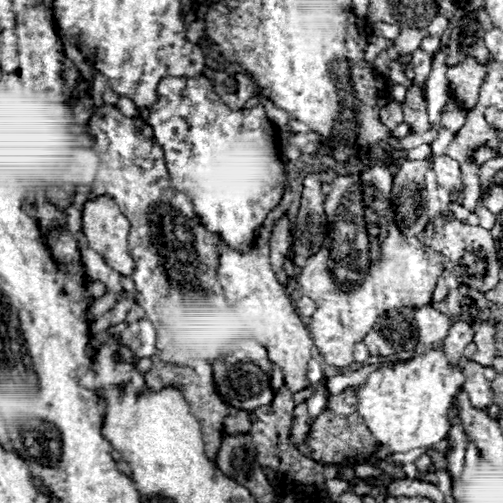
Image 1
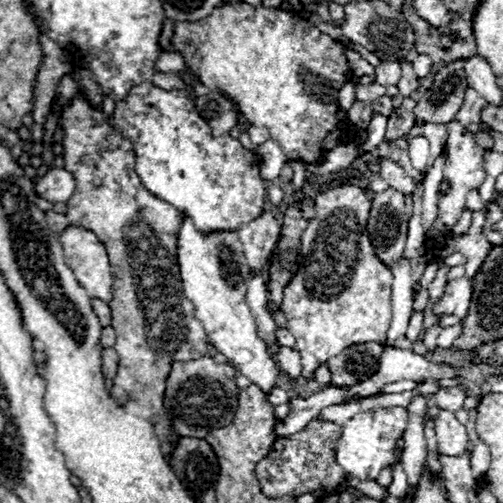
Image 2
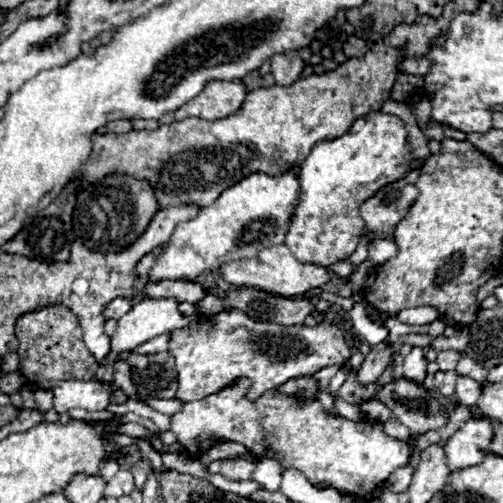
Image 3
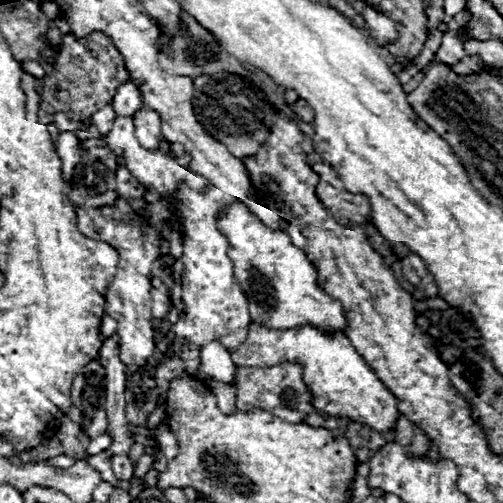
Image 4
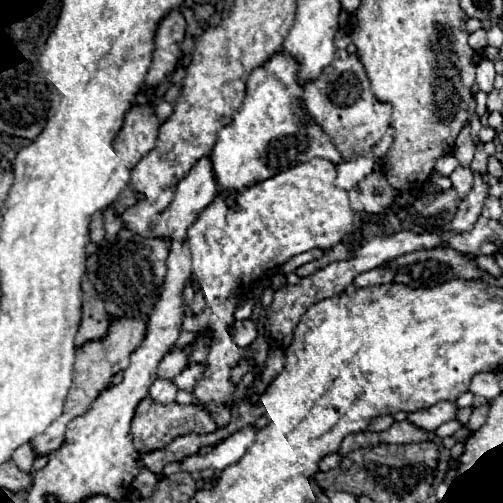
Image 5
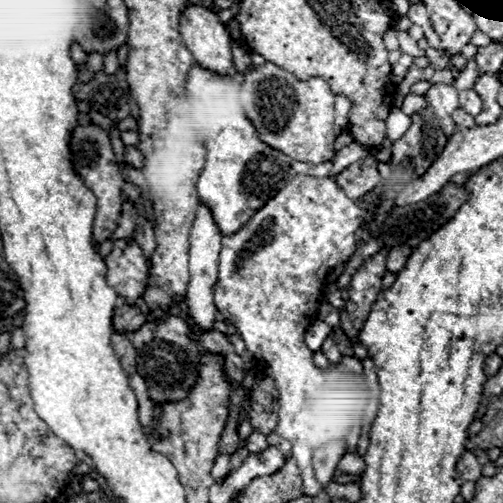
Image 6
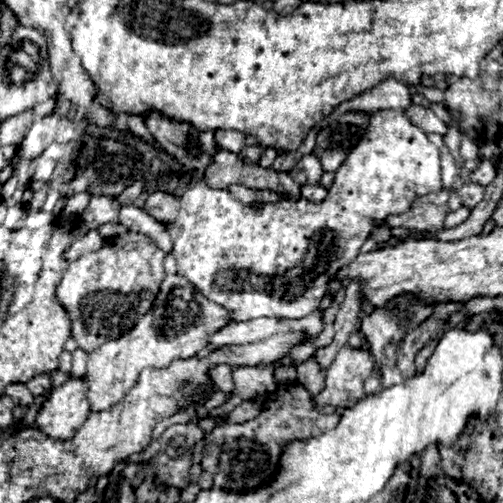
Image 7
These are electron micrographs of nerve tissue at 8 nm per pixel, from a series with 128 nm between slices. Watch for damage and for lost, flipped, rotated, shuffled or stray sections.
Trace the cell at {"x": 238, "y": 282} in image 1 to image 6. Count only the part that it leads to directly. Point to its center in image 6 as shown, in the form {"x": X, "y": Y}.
{"x": 239, "y": 173}

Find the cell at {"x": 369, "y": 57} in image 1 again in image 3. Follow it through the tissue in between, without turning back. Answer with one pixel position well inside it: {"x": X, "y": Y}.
{"x": 421, "y": 316}

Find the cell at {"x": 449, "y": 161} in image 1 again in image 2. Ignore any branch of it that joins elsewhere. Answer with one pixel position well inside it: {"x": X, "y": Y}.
{"x": 393, "y": 172}

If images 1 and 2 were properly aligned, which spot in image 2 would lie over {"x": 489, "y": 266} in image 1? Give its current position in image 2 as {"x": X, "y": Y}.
{"x": 462, "y": 304}

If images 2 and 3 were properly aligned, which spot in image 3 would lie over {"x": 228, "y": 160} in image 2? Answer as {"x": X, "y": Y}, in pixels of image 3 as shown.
{"x": 343, "y": 231}

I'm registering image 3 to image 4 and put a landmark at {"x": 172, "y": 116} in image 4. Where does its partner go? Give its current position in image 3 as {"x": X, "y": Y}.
{"x": 114, "y": 262}

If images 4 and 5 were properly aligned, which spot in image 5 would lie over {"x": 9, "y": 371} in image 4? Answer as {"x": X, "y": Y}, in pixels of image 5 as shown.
{"x": 461, "y": 353}

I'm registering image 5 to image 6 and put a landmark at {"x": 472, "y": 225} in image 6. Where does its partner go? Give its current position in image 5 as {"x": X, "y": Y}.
{"x": 437, "y": 298}

